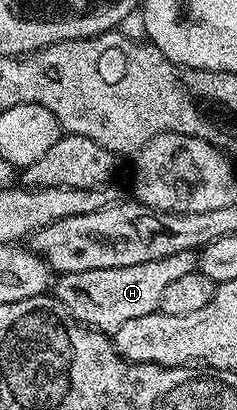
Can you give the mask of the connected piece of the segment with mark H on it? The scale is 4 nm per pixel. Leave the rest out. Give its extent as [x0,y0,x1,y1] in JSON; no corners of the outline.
[55,252,199,333]

